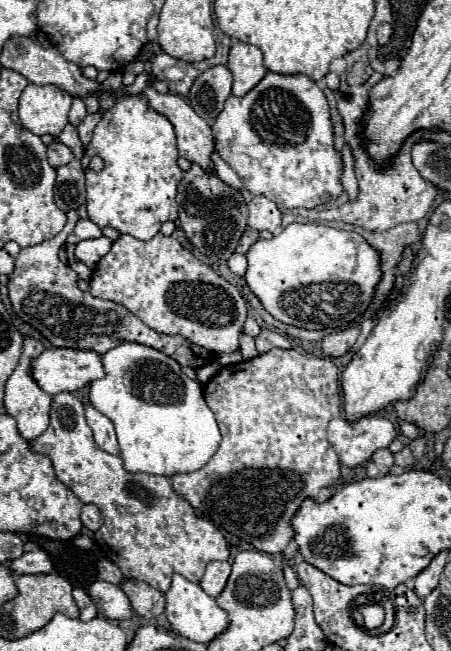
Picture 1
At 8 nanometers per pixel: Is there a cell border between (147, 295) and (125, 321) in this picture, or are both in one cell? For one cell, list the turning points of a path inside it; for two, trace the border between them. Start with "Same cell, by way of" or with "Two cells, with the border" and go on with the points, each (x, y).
Two cells, with the border (94, 297), (107, 299), (123, 305), (128, 311), (139, 317), (140, 321), (143, 321), (148, 327), (166, 335)

